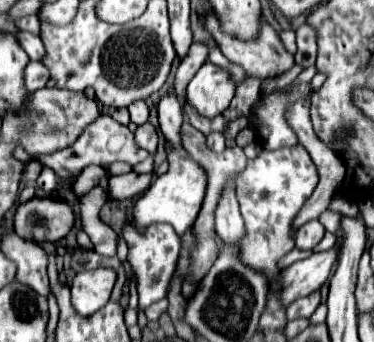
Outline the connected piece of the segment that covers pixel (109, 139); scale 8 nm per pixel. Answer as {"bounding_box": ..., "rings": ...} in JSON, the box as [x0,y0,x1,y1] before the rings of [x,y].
{"bounding_box":[36,114,146,176],"rings":[[[100,114],[90,126],[86,126],[84,134],[80,134],[76,144],[72,144],[70,148],[64,148],[64,150],[56,150],[52,154],[38,156],[36,160],[50,166],[58,176],[70,176],[70,174],[80,174],[82,168],[88,164],[106,166],[106,164],[120,160],[120,162],[128,162],[134,166],[134,164],[142,162],[144,158],[146,158],[146,152],[134,144],[134,134],[124,124],[112,120],[108,114]]]}

